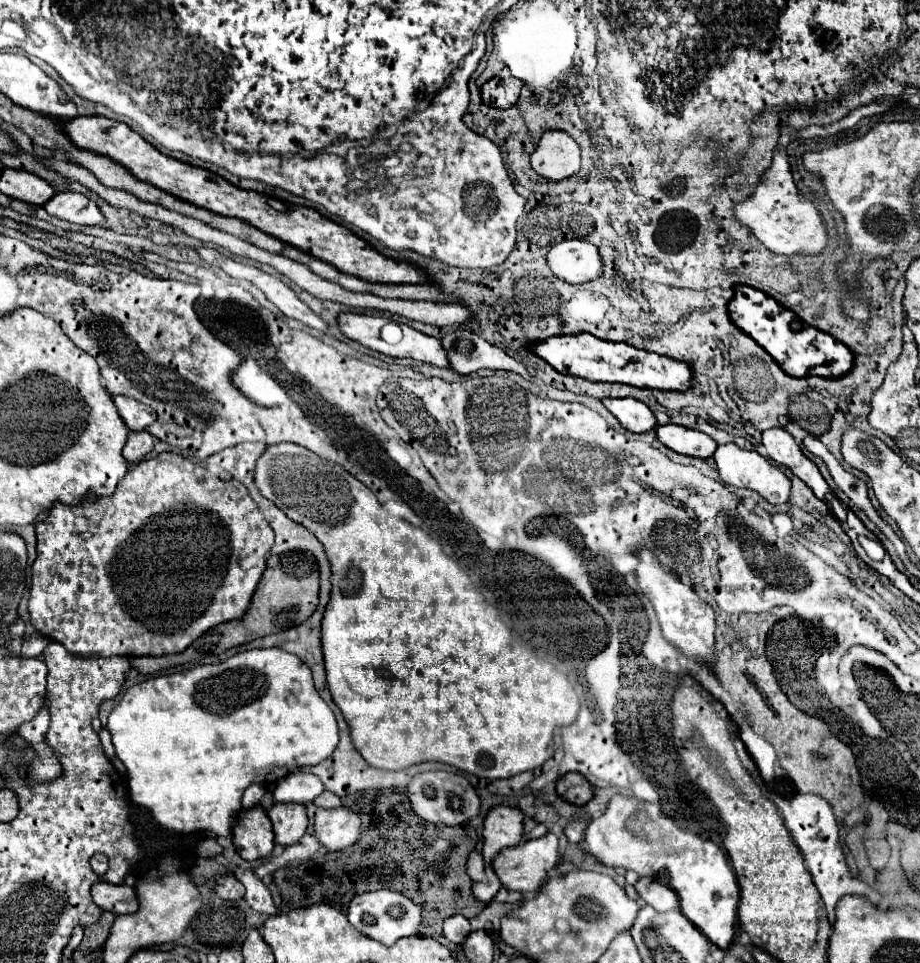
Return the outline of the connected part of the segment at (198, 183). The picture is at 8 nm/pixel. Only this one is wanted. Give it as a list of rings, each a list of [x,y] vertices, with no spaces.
[[[75,117],[71,121],[63,121],[63,129],[77,147],[113,157],[113,161],[125,165],[137,179],[157,185],[159,189],[175,197],[181,197],[183,201],[189,201],[197,207],[209,209],[225,217],[237,217],[241,221],[247,221],[249,225],[261,229],[263,233],[273,235],[281,239],[283,243],[289,243],[321,261],[335,265],[343,273],[351,273],[373,283],[421,283],[423,285],[429,281],[427,275],[421,273],[417,267],[409,263],[401,263],[401,261],[389,261],[389,257],[381,257],[381,253],[373,251],[371,245],[355,237],[347,227],[325,219],[315,209],[281,203],[271,195],[239,189],[217,173],[205,171],[201,167],[193,167],[173,157],[167,157],[159,153],[151,143],[147,143],[139,133],[135,133],[125,123],[105,119],[105,117]]]

